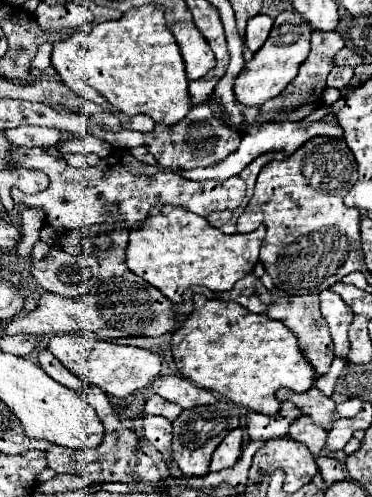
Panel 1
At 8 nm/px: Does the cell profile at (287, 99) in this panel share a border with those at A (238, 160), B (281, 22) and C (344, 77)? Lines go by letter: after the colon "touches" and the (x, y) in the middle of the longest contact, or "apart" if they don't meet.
A: touches (283, 121)
B: touches (296, 75)
C: touches (327, 76)

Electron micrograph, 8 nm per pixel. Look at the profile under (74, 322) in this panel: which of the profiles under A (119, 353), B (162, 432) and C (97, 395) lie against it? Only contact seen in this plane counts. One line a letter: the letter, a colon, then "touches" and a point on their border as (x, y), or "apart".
A: touches (80, 332)
B: apart
C: apart

